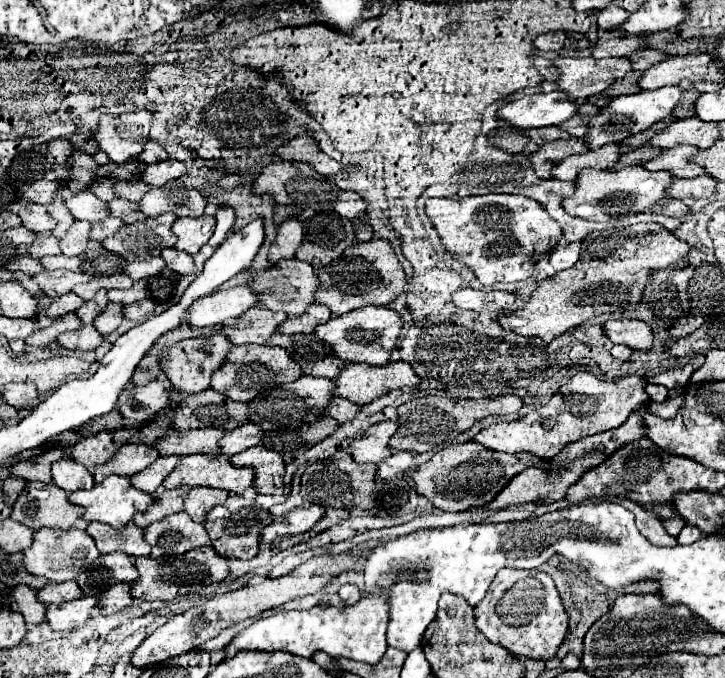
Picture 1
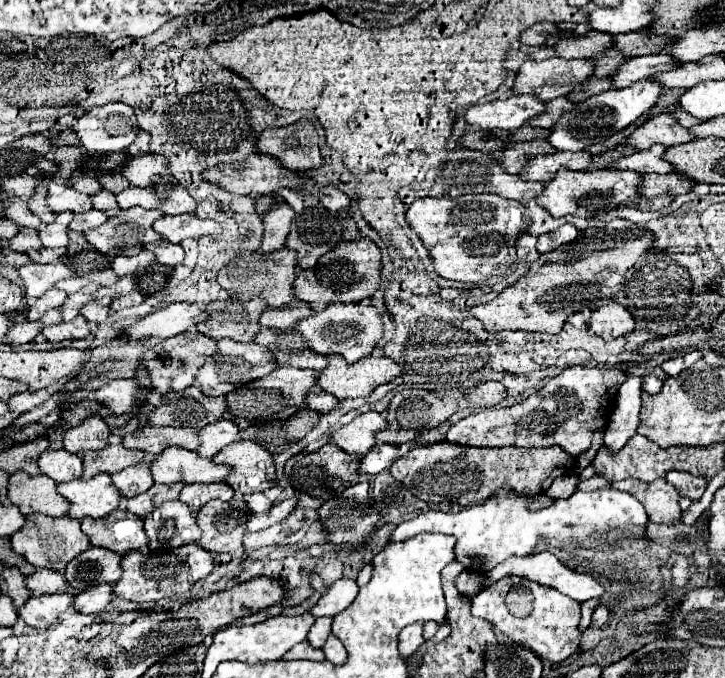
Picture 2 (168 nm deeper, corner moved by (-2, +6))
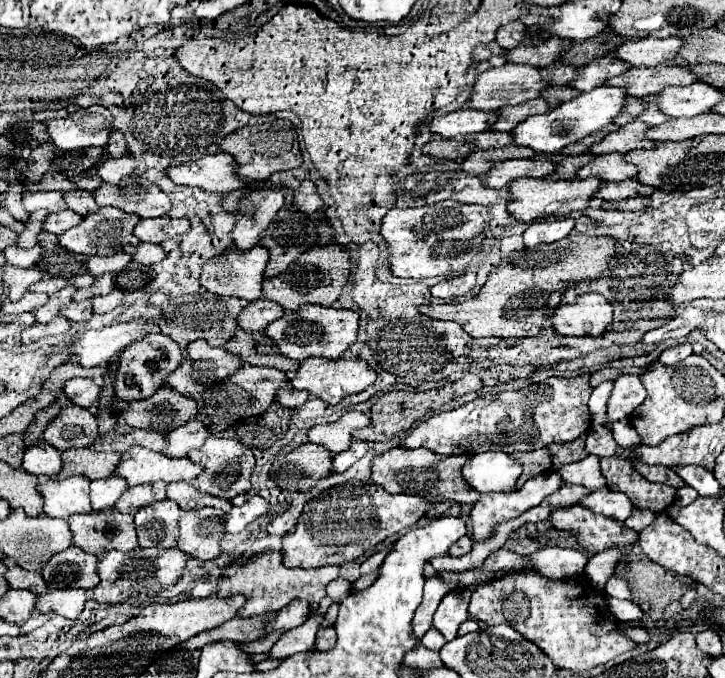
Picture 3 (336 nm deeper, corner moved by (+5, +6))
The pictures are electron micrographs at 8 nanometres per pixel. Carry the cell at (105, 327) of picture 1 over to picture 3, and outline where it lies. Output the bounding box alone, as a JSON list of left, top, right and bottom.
[60,300,92,322]

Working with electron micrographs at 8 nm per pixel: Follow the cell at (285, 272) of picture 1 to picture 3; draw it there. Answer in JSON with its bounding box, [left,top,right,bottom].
[200,246,268,302]

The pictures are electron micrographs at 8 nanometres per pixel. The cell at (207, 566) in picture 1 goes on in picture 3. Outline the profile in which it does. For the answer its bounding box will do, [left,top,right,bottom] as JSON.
[92,548,186,604]

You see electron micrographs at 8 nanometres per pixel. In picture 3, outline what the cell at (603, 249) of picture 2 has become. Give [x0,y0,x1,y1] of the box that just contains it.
[420,234,614,338]

